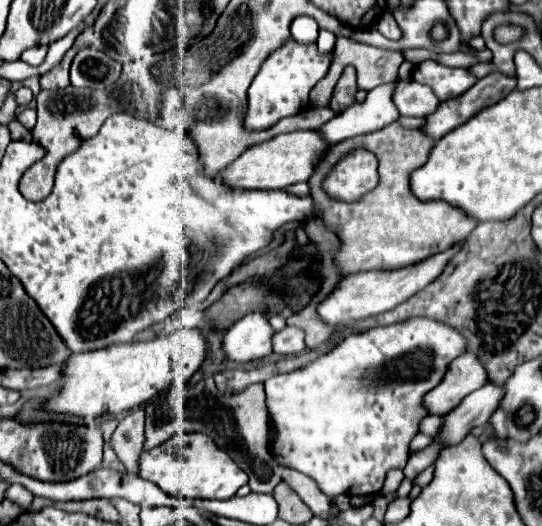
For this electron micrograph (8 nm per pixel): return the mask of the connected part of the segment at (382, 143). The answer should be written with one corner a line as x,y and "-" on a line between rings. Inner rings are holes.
390,124
378,132
356,136
326,148
322,160
316,164
310,176
310,196
314,200
314,214
320,218
330,232
340,240
340,248
334,254
334,266
342,276
368,270
398,270
420,260
426,260
438,252
452,248
468,238
478,220
462,214
462,210
452,208
444,202
420,202
410,194
408,178
414,168
420,168
432,148
432,140
418,130
406,130
398,124
-
352,148
368,148
378,158
378,186
366,192
362,200
338,202
324,194
320,188
322,178
330,172
334,162
350,152

